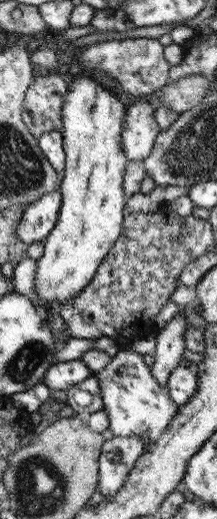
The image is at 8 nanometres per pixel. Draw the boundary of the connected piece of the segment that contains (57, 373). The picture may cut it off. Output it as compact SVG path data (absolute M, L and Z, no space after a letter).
M79 359L53 364L41 382L45 382L51 391L64 390L67 392L72 386L91 376L91 370L87 364Z

